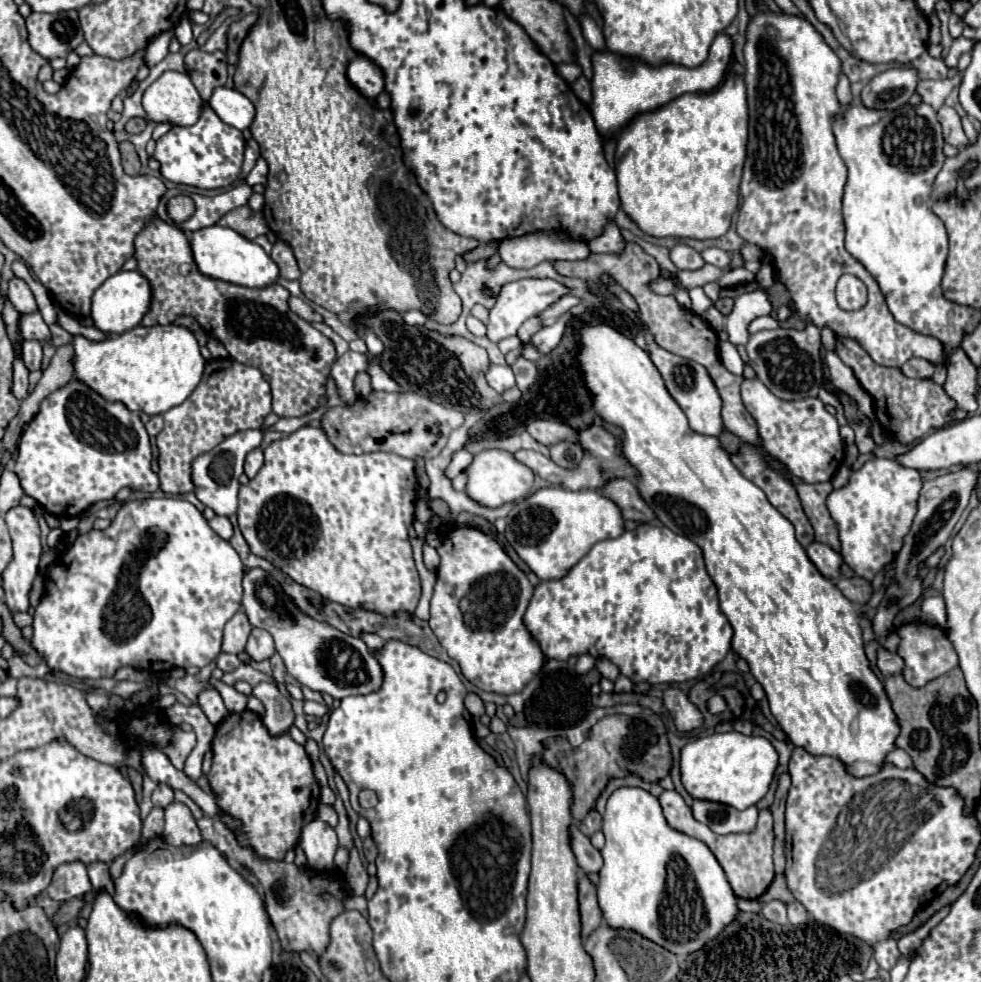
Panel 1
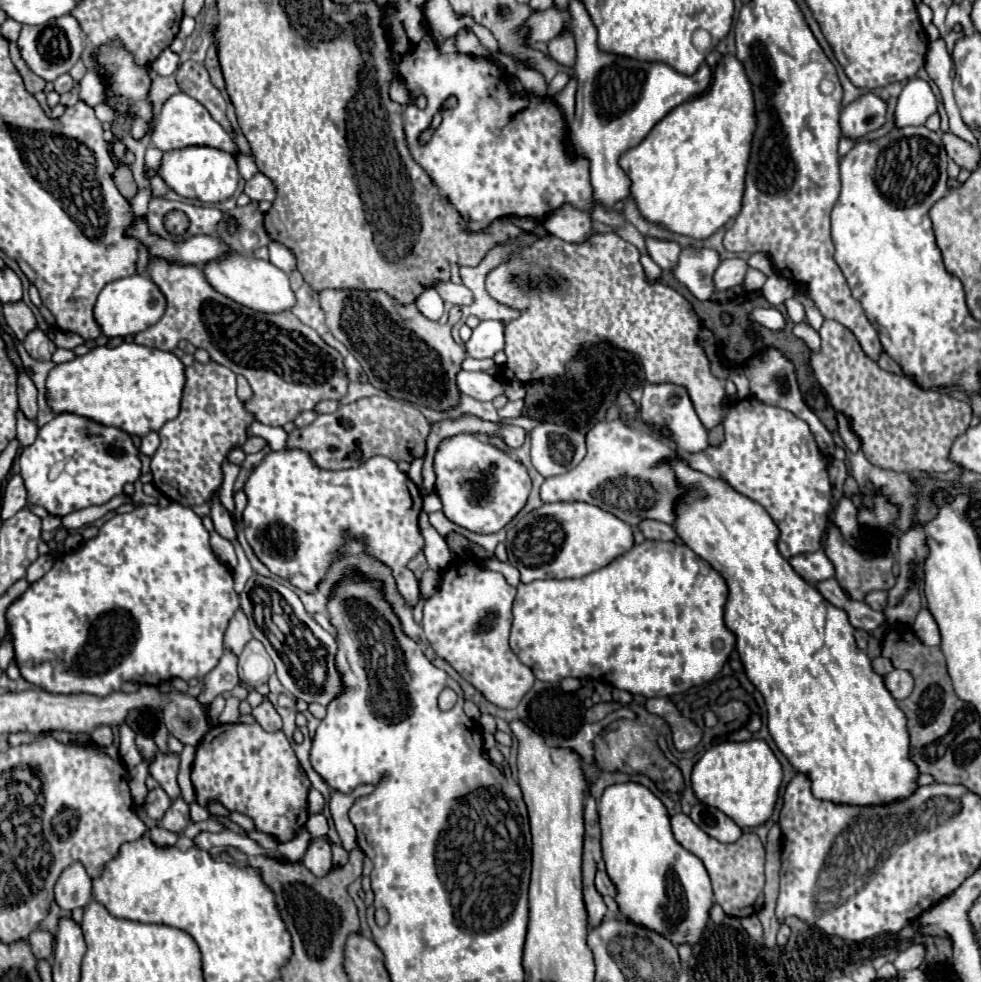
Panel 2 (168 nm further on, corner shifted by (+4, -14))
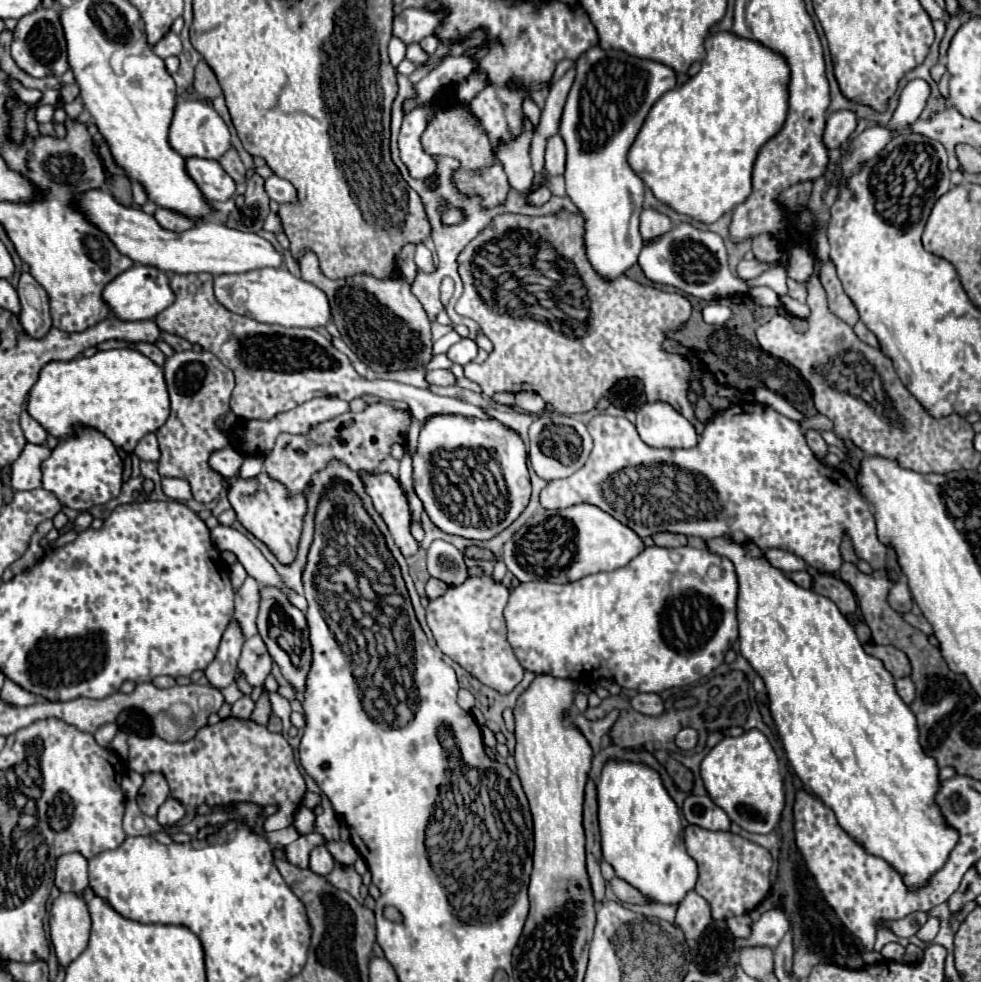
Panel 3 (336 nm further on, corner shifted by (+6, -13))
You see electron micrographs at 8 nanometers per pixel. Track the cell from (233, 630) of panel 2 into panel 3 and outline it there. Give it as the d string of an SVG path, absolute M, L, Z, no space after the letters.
M246 578L242 588L236 592L234 620L242 626L242 632L246 638L252 638L258 632L256 628L258 594L260 594L260 584L254 578Z

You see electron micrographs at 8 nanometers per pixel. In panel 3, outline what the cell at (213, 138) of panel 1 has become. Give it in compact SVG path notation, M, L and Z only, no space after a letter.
M188 158L186 170L202 190L204 198L210 202L226 202L236 194L234 180L222 170L222 166L216 160Z

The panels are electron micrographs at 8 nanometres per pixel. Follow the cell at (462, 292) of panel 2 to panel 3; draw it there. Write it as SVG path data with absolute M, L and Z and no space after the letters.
M418 244L416 246L416 266L422 268L424 272L432 272L434 270L434 260L432 260L432 252L424 246L424 244Z

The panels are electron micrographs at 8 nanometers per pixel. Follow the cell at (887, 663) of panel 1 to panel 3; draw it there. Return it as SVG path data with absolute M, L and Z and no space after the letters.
M900 678L896 680L896 690L900 694L900 698L906 702L906 704L912 704L912 700L916 698L916 688L912 684L910 678Z

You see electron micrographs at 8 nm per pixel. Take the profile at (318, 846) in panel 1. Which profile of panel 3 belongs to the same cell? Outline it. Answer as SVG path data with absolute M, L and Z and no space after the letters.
M318 846L310 852L310 870L314 870L320 876L326 876L334 870L334 858L326 846Z

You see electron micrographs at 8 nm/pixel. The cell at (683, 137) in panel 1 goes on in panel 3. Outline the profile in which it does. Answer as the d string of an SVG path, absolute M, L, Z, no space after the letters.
M734 32L708 34L704 48L706 58L700 72L656 100L630 148L628 162L658 200L680 214L710 224L750 196L750 176L758 150L778 134L786 122L790 68L782 54L756 40L740 38Z

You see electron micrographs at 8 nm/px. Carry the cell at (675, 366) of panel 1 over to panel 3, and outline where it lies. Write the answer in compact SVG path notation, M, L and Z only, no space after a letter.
M664 402L644 404L636 416L636 428L652 448L692 448L698 444L694 426Z

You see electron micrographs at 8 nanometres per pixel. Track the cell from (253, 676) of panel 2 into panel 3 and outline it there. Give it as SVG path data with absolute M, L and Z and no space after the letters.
M256 634L254 638L248 638L244 642L242 656L238 660L238 668L252 686L262 686L264 684L264 678L272 670L272 658L270 658L270 654L266 650L266 644L262 642L260 634Z

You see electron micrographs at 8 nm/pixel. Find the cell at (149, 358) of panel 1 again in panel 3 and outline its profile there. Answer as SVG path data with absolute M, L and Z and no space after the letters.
M118 348L108 352L96 352L94 356L80 356L68 362L48 362L40 374L36 384L30 388L28 400L26 400L26 412L54 438L64 440L72 438L76 428L94 428L102 432L116 448L122 448L124 452L132 452L140 438L144 438L150 432L156 432L170 414L170 400L168 390L164 382L162 368L156 366L150 358L144 354L130 350L130 348Z

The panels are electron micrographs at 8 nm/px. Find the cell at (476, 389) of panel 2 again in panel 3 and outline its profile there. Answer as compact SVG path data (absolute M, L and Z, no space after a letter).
M432 370L432 372L426 372L426 382L432 386L452 386L454 376L448 370Z

